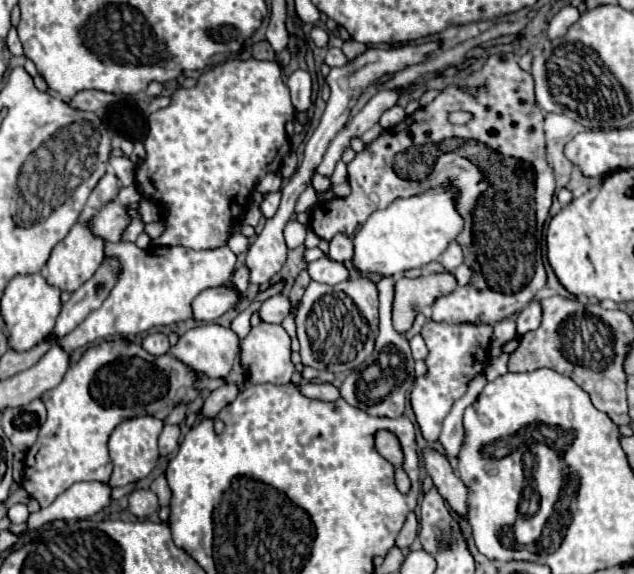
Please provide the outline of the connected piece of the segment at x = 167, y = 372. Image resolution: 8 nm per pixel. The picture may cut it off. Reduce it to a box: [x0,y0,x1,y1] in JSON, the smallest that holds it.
[22,339,200,507]

